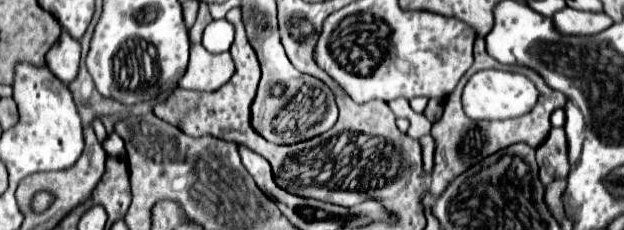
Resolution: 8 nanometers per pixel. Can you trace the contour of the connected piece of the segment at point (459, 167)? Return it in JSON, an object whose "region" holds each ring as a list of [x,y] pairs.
{"region":[[[477,36],[475,39],[475,63],[473,67],[463,75],[463,79],[457,83],[455,91],[451,95],[447,95],[447,99],[443,103],[443,117],[439,121],[433,123],[431,127],[431,135],[437,143],[435,147],[435,167],[433,167],[433,173],[431,173],[431,195],[441,195],[443,189],[457,177],[463,173],[463,169],[479,163],[483,157],[503,149],[503,147],[509,147],[509,145],[515,145],[515,143],[527,143],[531,147],[537,147],[539,143],[545,141],[549,129],[551,129],[551,123],[549,123],[549,115],[559,109],[559,107],[565,107],[565,95],[559,93],[559,91],[553,91],[545,85],[545,81],[533,71],[533,69],[527,69],[527,67],[517,67],[517,73],[523,73],[523,75],[529,75],[535,83],[535,87],[539,89],[539,103],[537,107],[533,107],[527,115],[523,117],[517,117],[517,119],[509,119],[509,121],[481,121],[481,123],[475,123],[475,121],[469,121],[467,115],[463,113],[461,109],[461,91],[463,91],[463,85],[469,81],[469,77],[475,73],[475,71],[481,71],[481,69],[501,69],[503,65],[497,63],[493,57],[489,57],[486,51],[485,39]]]}

